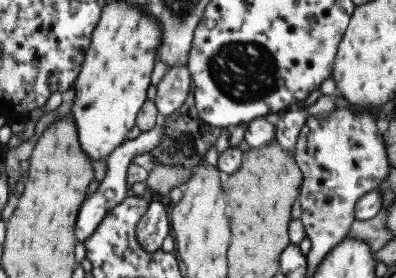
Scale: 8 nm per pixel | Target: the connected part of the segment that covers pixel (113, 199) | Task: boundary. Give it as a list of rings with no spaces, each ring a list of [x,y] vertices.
[[[160,122],[146,132],[141,132],[135,139],[128,139],[120,146],[117,146],[112,150],[111,154],[107,156],[107,173],[104,179],[101,181],[98,189],[92,193],[91,196],[86,197],[86,200],[82,203],[80,210],[78,211],[77,221],[75,224],[75,237],[78,242],[85,243],[87,238],[92,236],[93,232],[100,226],[100,223],[106,218],[106,215],[113,209],[120,201],[123,201],[128,197],[130,187],[127,185],[127,168],[130,163],[133,162],[134,157],[150,152],[152,149],[156,149],[160,141],[163,139],[163,126]]]

